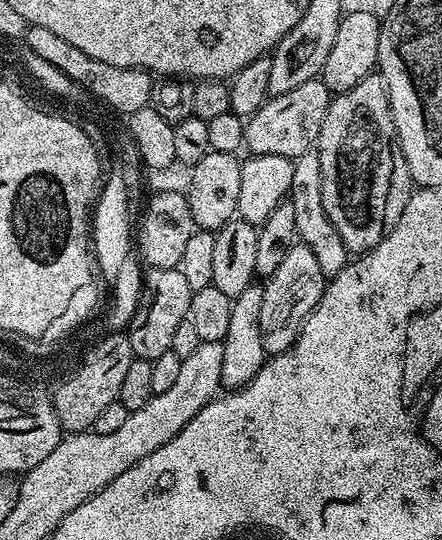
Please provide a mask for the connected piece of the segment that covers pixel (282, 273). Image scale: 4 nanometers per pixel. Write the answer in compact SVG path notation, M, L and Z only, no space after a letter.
M295 242L292 250L284 254L284 262L280 262L276 274L265 281L263 302L260 307L260 337L267 357L278 356L289 352L298 341L304 322L312 314L312 310L320 302L328 283L328 278L320 270L320 262L316 262L316 254L301 242Z

